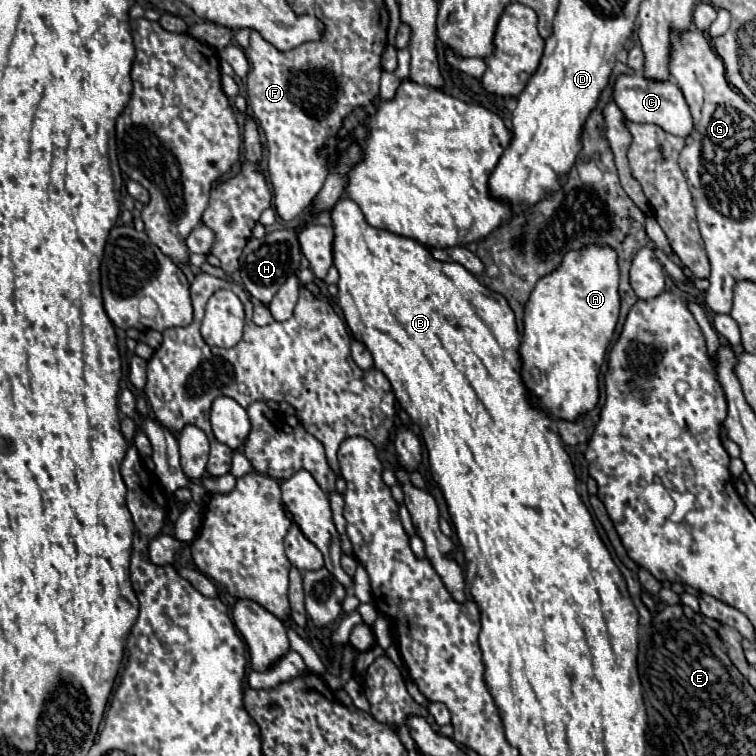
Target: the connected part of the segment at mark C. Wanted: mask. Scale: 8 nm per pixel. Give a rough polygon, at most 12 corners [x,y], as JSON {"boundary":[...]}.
{"boundary":[[619,75],[613,101],[629,121],[687,137],[693,117],[673,81]]}

